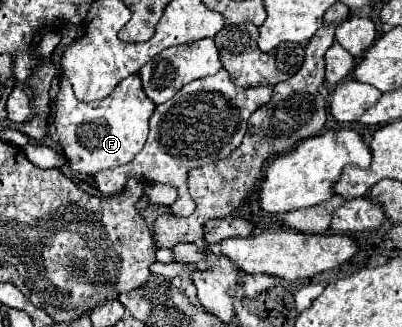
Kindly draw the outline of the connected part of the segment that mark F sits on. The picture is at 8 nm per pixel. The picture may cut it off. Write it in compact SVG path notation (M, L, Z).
M137 73L129 75L111 97L91 103L79 101L71 83L63 75L57 75L51 85L51 115L47 125L51 139L63 147L71 169L81 175L95 175L103 169L115 169L129 163L143 149L153 111L155 103L145 95Z

